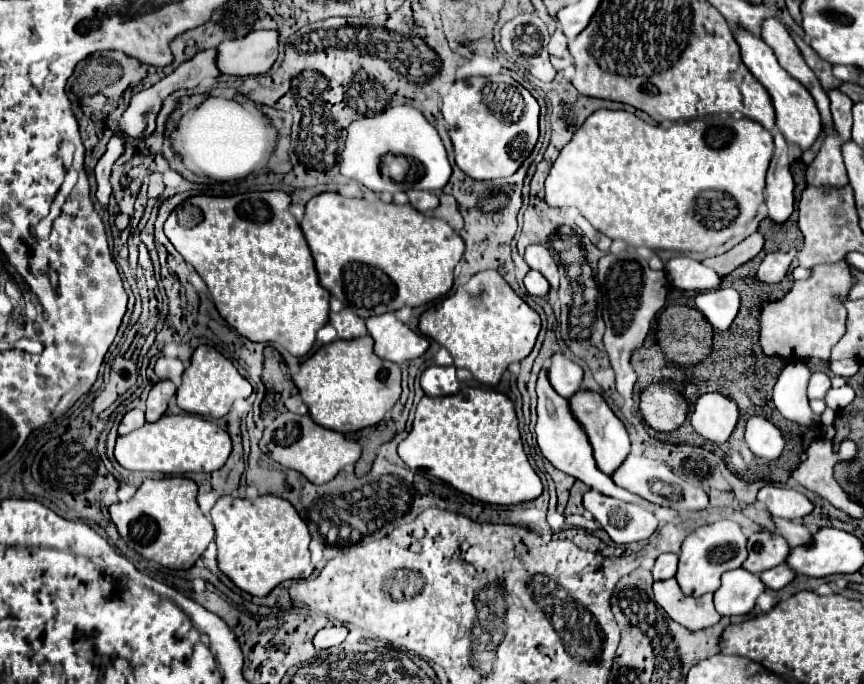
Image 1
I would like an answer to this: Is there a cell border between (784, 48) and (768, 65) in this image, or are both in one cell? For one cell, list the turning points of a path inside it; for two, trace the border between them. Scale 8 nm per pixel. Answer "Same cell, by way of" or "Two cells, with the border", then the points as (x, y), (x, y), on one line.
Two cells, with the border (761, 35), (764, 42), (774, 50), (780, 66), (792, 78), (801, 82), (808, 89), (808, 92), (812, 94), (820, 111), (822, 124)

